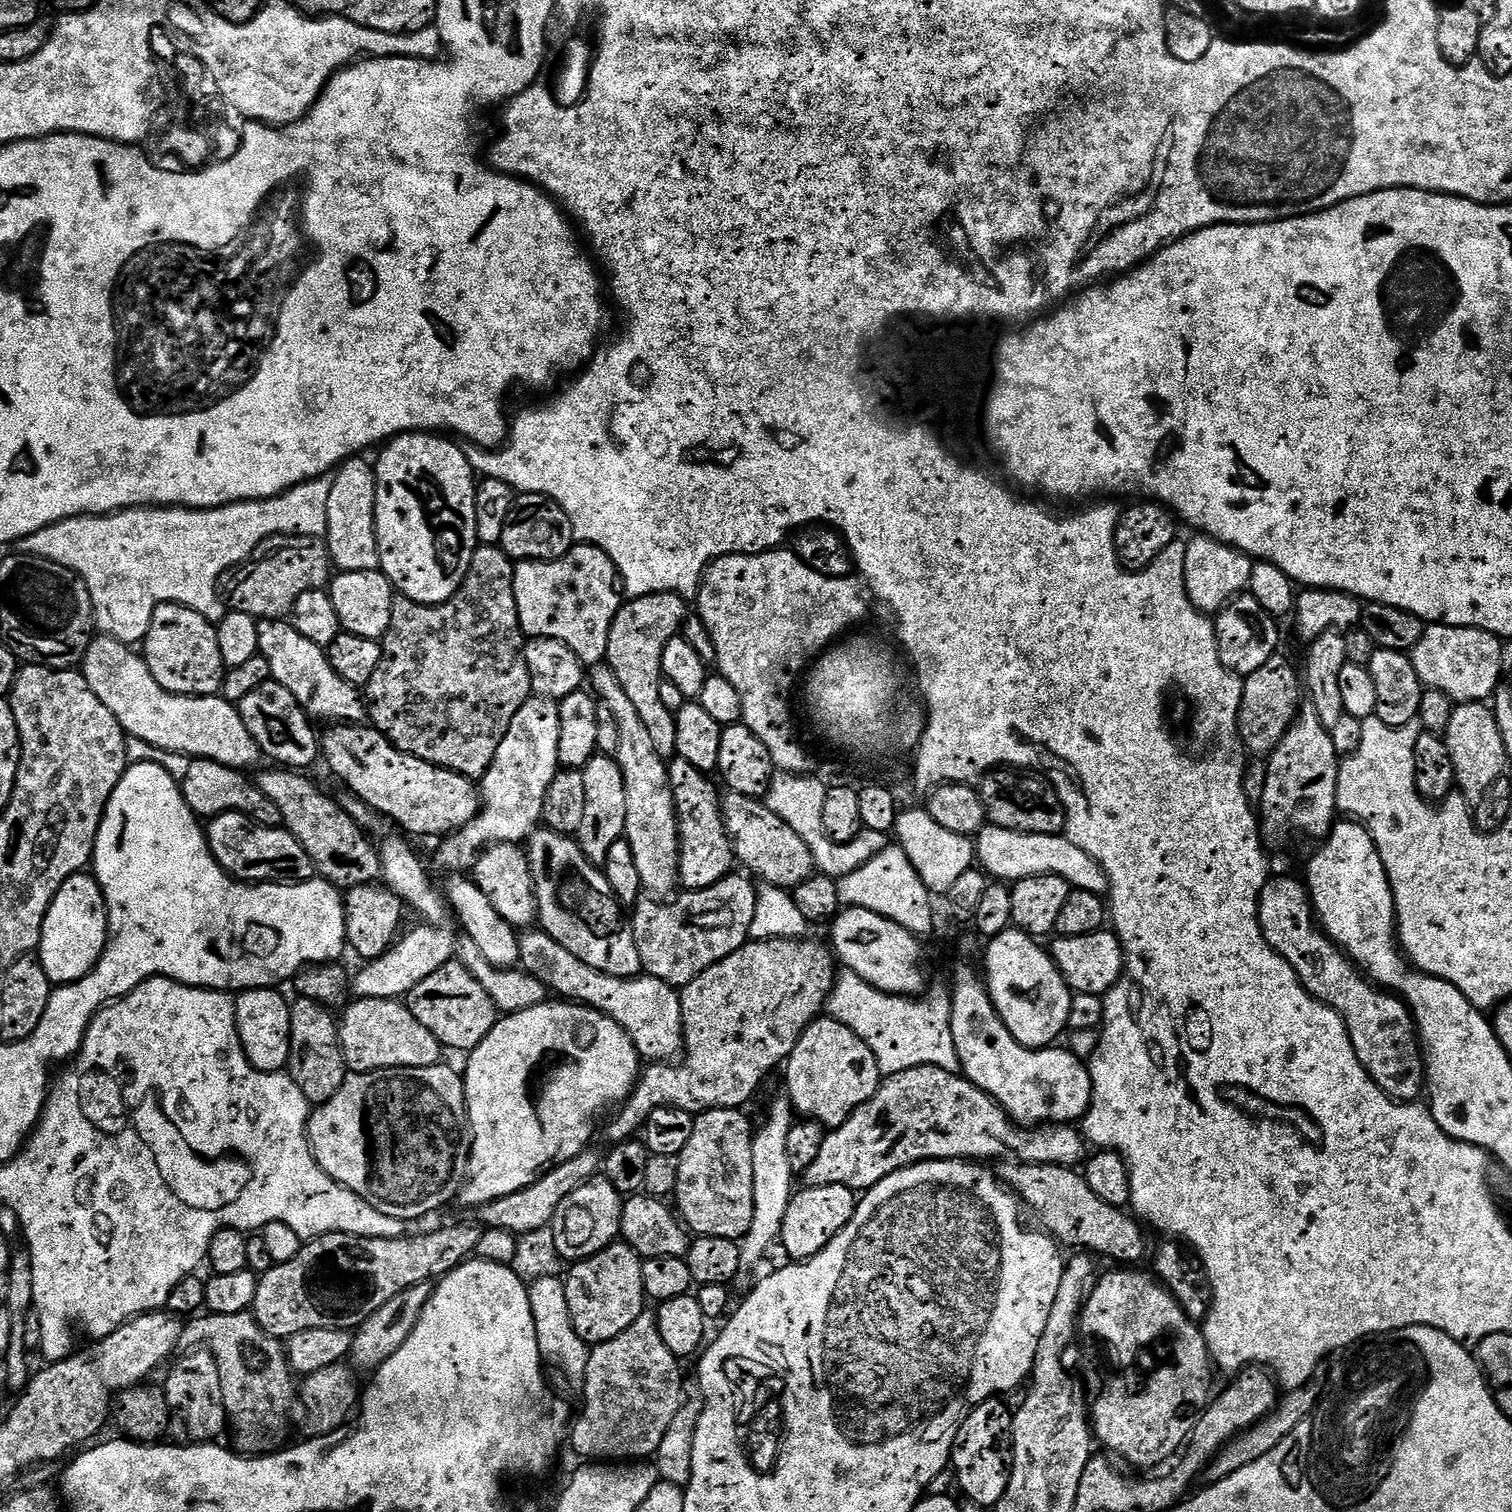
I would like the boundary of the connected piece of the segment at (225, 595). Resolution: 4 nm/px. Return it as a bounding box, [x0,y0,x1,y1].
[218,536,334,621]

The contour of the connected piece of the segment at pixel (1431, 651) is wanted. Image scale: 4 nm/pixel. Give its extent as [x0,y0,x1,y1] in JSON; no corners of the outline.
[1410,624,1504,702]

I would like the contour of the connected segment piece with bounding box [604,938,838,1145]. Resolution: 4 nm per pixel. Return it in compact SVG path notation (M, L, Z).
M812 939L752 940L722 958L722 962L714 962L714 966L683 988L679 993L684 1023L681 1064L675 1068L672 1062L652 1062L641 1071L632 1093L615 1109L616 1117L604 1128L609 1145L633 1139L648 1123L650 1114L659 1108L681 1108L699 1114L712 1108L745 1107L744 1103L759 1090L760 1083L787 1061L806 1026L825 1011L828 995L838 979L838 961L833 949Z

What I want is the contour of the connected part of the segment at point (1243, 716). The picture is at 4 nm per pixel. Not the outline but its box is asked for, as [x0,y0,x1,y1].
[1236,654,1302,758]

